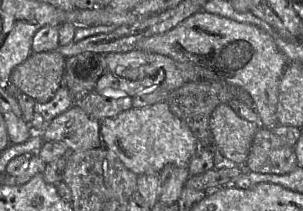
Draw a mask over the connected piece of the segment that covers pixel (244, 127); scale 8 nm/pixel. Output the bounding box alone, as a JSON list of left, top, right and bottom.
[209,104,258,165]

